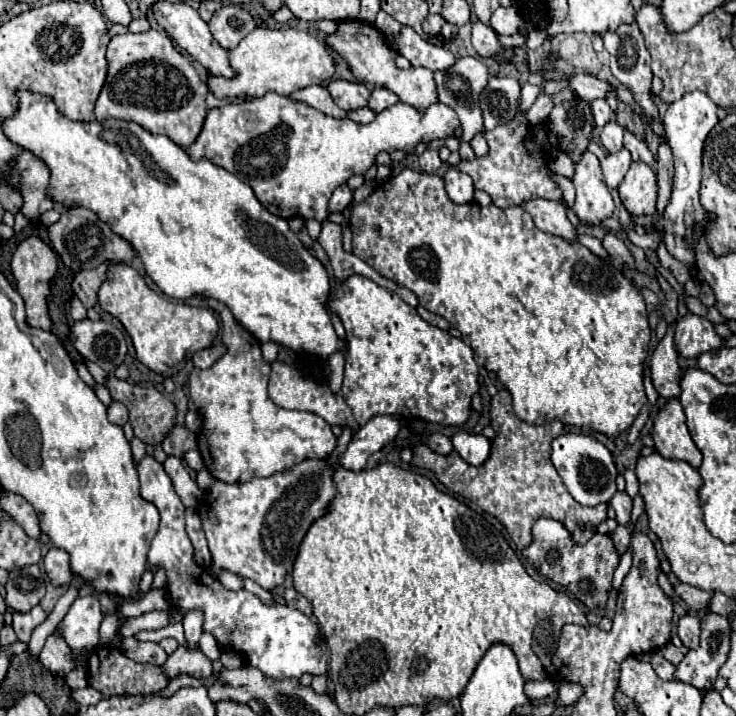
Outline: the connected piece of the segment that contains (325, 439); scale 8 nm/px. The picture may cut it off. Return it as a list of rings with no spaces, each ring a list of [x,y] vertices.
[[[217,299],[207,301],[213,311],[219,313],[223,321],[223,343],[227,345],[227,353],[209,369],[193,369],[189,375],[189,395],[201,413],[203,429],[197,433],[197,445],[201,457],[205,461],[207,471],[223,483],[247,483],[253,477],[271,477],[277,471],[289,469],[303,459],[325,459],[337,445],[337,437],[331,431],[331,425],[323,421],[319,415],[309,411],[291,411],[277,407],[267,395],[269,371],[271,365],[261,357],[261,345],[257,339],[241,327],[233,313]]]

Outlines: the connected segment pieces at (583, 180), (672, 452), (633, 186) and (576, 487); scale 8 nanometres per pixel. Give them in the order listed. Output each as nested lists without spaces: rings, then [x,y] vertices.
[[[587,151],[585,157],[575,165],[575,175],[573,175],[573,183],[577,191],[573,211],[577,213],[581,223],[599,225],[601,221],[613,215],[615,205],[601,177],[603,173],[601,173],[599,159]]]
[[[671,399],[655,417],[653,441],[657,453],[665,459],[681,459],[695,469],[701,465],[701,451],[687,431],[685,413],[677,399]]]
[[[633,163],[619,185],[623,205],[631,215],[653,215],[657,203],[655,171],[645,163]]]
[[[565,433],[559,435],[553,441],[553,453],[551,461],[563,479],[567,491],[571,497],[585,505],[585,507],[595,507],[599,503],[609,503],[611,497],[617,493],[617,467],[613,461],[613,455],[605,445],[601,445],[595,437],[583,435],[583,433]]]

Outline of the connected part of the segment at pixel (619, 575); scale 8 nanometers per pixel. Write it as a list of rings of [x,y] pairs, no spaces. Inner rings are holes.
[[[627,551],[627,553],[621,557],[619,567],[615,569],[615,575],[613,575],[613,589],[615,589],[615,591],[621,587],[621,581],[623,581],[623,577],[629,573],[629,569],[631,569],[631,551]]]

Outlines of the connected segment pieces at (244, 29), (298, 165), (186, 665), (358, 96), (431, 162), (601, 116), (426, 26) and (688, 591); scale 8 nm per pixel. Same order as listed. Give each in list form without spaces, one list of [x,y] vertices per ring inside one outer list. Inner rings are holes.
[[[225,3],[219,11],[213,13],[209,21],[209,29],[213,37],[219,41],[223,49],[233,49],[239,41],[257,27],[251,13],[247,13],[241,5]]]
[[[267,93],[253,101],[211,109],[187,153],[193,161],[205,157],[247,183],[269,213],[283,219],[295,215],[323,223],[329,215],[327,203],[333,189],[351,175],[365,175],[375,165],[377,153],[397,149],[413,153],[419,143],[449,139],[457,129],[457,113],[443,103],[433,103],[419,111],[399,101],[377,113],[371,123],[361,125],[351,119],[333,119],[303,101]],[[213,123],[223,123],[223,127],[213,127]]]
[[[183,645],[177,647],[175,653],[167,657],[167,661],[161,665],[163,675],[167,681],[179,677],[179,675],[191,675],[197,679],[207,679],[213,675],[213,663],[199,651],[199,649],[187,649]]]
[[[343,79],[329,81],[327,91],[331,93],[333,101],[345,111],[355,111],[355,109],[365,107],[367,99],[369,99],[369,93],[371,93],[367,89],[367,85],[351,83],[351,81],[343,81]]]
[[[427,149],[421,157],[419,157],[419,165],[421,165],[421,169],[425,171],[425,173],[433,173],[433,171],[437,171],[439,167],[441,167],[441,159],[439,159],[439,153],[435,151],[435,149]]]
[[[605,99],[593,101],[591,109],[593,109],[593,117],[595,117],[595,129],[599,131],[599,129],[603,129],[611,121],[611,109],[609,109]]]
[[[429,15],[429,17],[423,21],[423,31],[425,31],[425,33],[431,33],[431,35],[439,35],[443,23],[445,23],[445,19],[443,19],[441,15]]]
[[[681,583],[675,587],[675,591],[679,593],[679,597],[687,603],[689,609],[695,609],[695,611],[707,611],[709,609],[709,601],[713,597],[713,593],[709,591],[703,591],[703,589],[697,589],[693,585],[687,585],[687,583]]]

